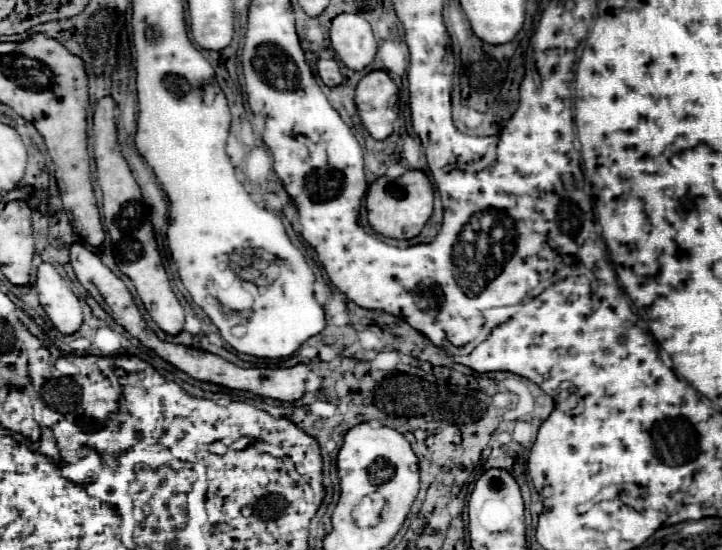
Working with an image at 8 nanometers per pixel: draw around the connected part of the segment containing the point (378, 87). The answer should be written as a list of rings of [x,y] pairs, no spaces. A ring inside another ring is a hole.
[[[371,71],[359,81],[355,103],[373,139],[381,141],[393,133],[393,123],[397,119],[397,85],[385,71]]]

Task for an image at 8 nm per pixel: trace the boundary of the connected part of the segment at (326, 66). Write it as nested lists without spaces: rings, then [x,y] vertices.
[[[321,59],[317,63],[317,73],[319,73],[321,81],[325,85],[329,85],[329,87],[335,87],[335,85],[339,85],[343,81],[341,71],[339,71],[339,65],[337,65],[335,59]]]

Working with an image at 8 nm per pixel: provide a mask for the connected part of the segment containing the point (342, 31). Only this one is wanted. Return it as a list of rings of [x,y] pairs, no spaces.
[[[337,15],[329,35],[337,57],[353,71],[365,69],[377,53],[377,39],[371,33],[371,25],[361,15]]]

